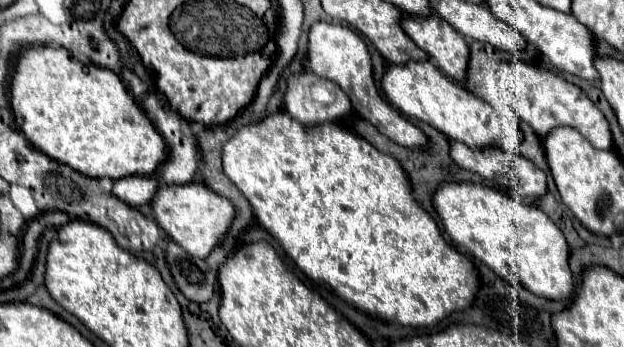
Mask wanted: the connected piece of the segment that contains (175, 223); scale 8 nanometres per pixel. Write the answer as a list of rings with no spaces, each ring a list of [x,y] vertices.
[[[187,183],[187,185],[161,185],[151,201],[153,217],[157,225],[175,241],[179,243],[189,255],[205,259],[219,239],[227,233],[231,219],[235,215],[235,207],[231,201],[215,195],[203,183]]]

